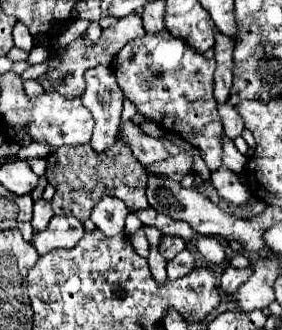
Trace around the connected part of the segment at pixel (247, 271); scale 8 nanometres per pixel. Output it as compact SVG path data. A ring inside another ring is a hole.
M227 266L219 278L219 288L225 292L225 294L231 294L235 292L235 288L239 288L247 278L251 276L251 266L243 268L243 270L237 270L237 268L231 268Z

